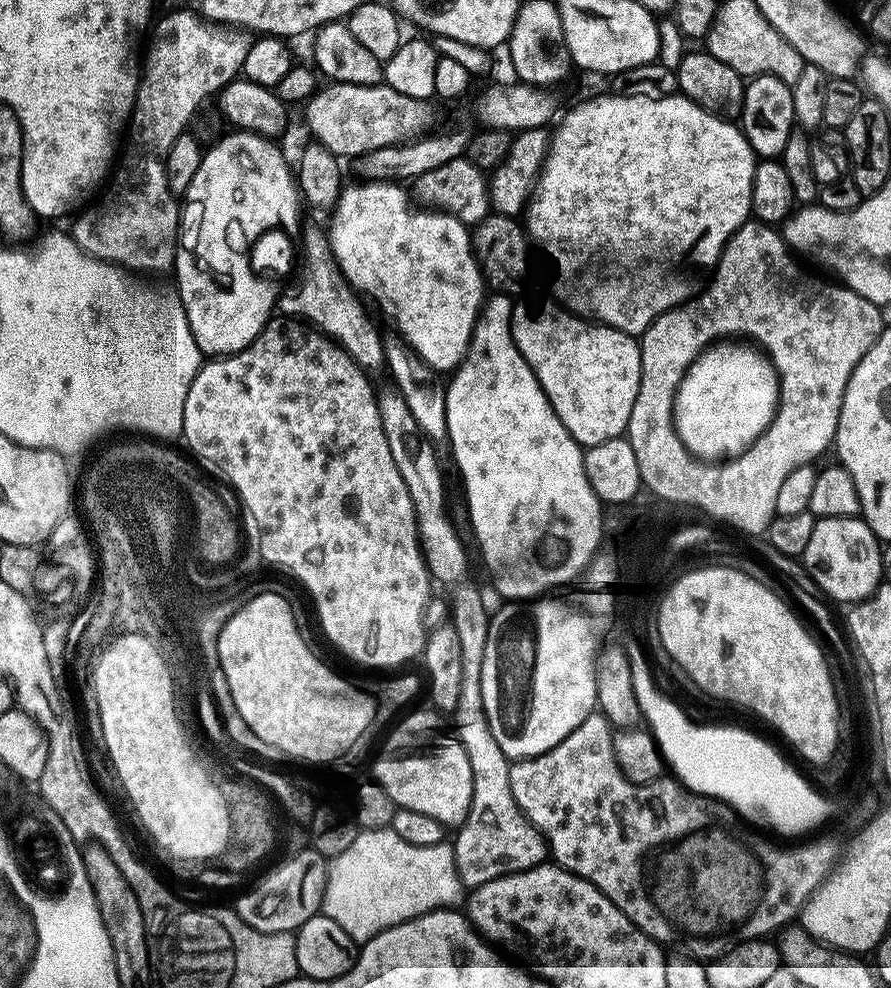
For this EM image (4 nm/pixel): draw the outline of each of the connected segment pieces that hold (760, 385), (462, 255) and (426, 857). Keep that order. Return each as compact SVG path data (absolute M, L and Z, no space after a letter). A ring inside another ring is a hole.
M716 344L688 368L676 389L673 424L692 455L709 462L738 456L768 428L779 404L779 376L759 351Z
M356 182L353 188L345 187L340 193L340 197L336 200L332 216L332 228L330 227L330 239L332 242L332 252L336 256L336 263L349 285L357 293L365 292L368 296L373 296L380 303L380 308L386 315L392 316L392 320L396 323L398 331L404 335L403 343L409 348L412 347L417 357L427 364L433 373L448 372L460 367L464 361L464 356L468 353L469 345L472 343L472 332L475 330L476 318L480 315L480 309L486 299L486 291L484 292L485 273L482 271L481 265L476 259L476 255L472 249L472 237L469 229L461 220L457 220L455 216L449 216L443 210L424 210L428 212L415 212L412 204L408 201L408 192L396 182Z
M391 827L368 831L360 830L357 831L354 842L350 842L350 846L346 846L346 850L342 850L342 854L331 857L328 864L328 880L324 884L322 912L323 915L329 916L334 922L338 922L338 926L342 926L342 930L346 930L346 934L350 934L352 940L363 942L374 938L380 932L386 931L387 928L393 928L396 924L412 920L415 916L425 916L428 912L451 909L455 905L452 903L459 898L460 892L462 896L460 875L456 869L456 849L451 843L445 842L434 846L410 846L410 842L402 842L402 838L398 838L398 834L394 834Z

